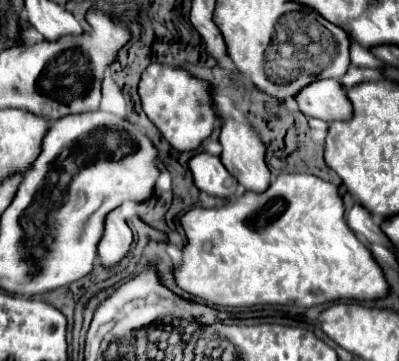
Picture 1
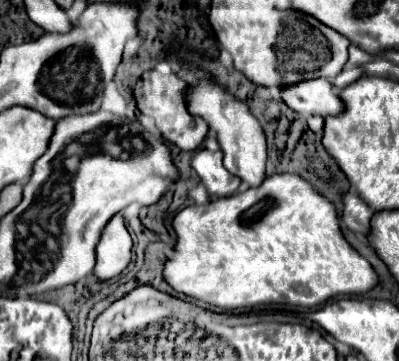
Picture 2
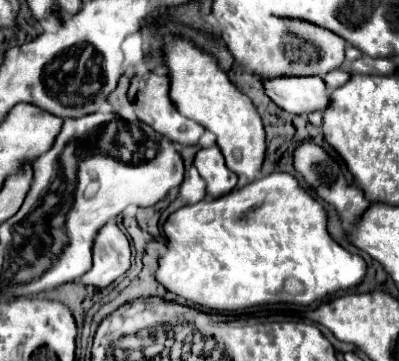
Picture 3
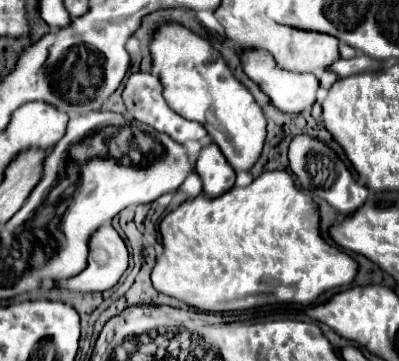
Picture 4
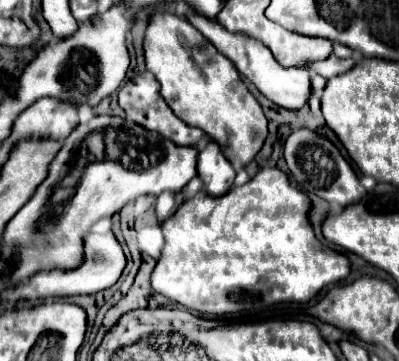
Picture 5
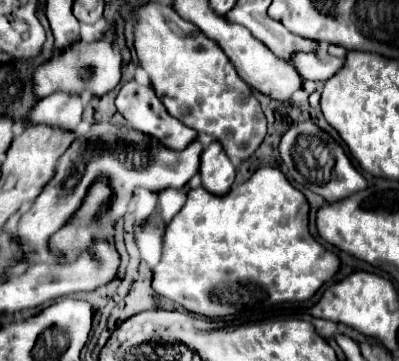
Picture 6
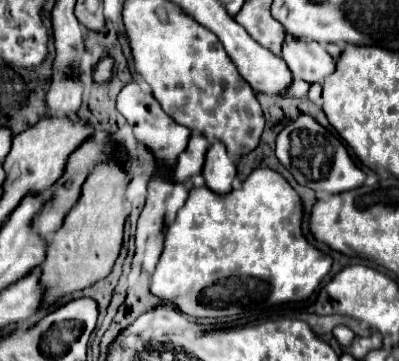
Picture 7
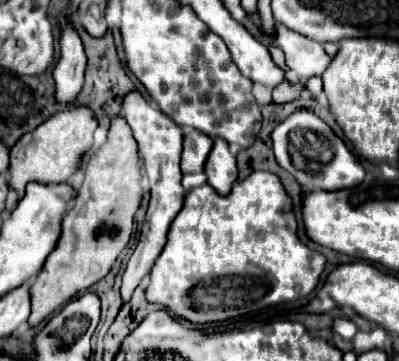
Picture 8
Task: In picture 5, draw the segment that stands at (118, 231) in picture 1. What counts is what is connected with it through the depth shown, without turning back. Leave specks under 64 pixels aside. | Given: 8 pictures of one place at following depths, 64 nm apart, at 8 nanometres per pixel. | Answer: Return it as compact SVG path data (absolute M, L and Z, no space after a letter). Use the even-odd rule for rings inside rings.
M114 232L88 234L84 238L84 262L80 268L70 270L70 272L60 272L60 270L38 272L20 288L4 292L2 298L10 302L16 298L32 300L32 298L54 298L54 296L74 296L74 294L96 294L96 292L102 292L102 290L114 286L118 282L118 278L122 276L124 268L126 268L126 256L124 256L124 250L122 250L120 242L116 240Z

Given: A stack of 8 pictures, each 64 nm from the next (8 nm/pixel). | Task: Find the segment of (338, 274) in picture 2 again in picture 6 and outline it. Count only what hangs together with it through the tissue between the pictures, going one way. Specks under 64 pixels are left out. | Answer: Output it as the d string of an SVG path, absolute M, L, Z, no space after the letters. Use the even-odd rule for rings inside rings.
M258 168L250 180L234 186L224 196L214 196L204 188L188 192L188 200L182 210L166 226L162 260L154 270L152 288L156 294L170 298L188 312L202 316L226 316L240 312L240 308L262 302L306 302L310 300L328 280L340 272L340 258L316 242L308 230L308 200L296 190L278 168Z

